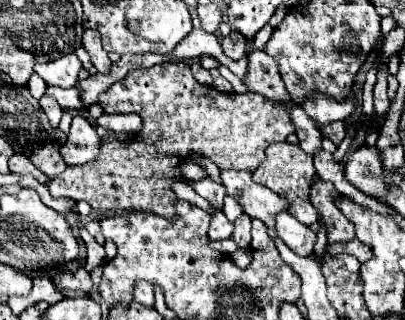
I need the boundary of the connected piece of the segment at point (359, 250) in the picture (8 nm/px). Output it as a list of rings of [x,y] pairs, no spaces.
[[[356,238],[350,240],[350,242],[338,242],[338,244],[332,244],[332,246],[328,246],[328,252],[330,252],[332,256],[338,254],[338,252],[346,252],[346,254],[356,256],[360,262],[366,262],[366,260],[368,260],[368,246],[362,244],[362,242],[358,242]]]

